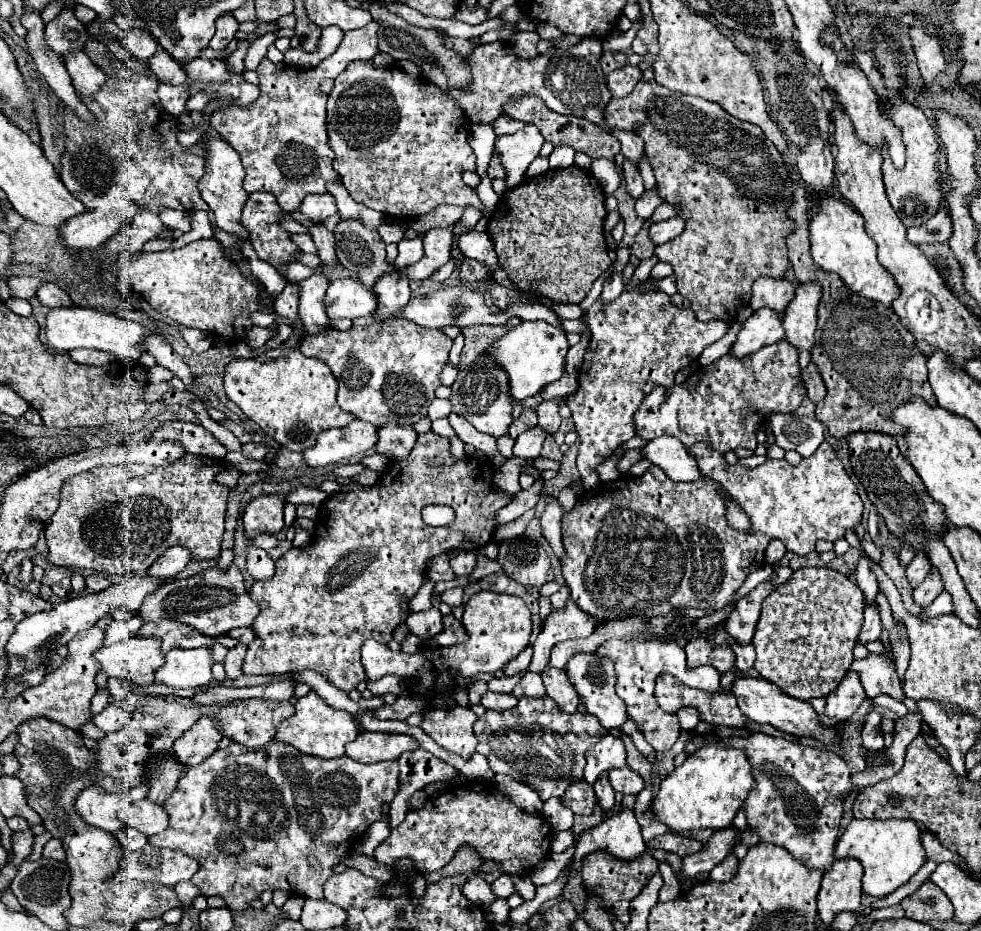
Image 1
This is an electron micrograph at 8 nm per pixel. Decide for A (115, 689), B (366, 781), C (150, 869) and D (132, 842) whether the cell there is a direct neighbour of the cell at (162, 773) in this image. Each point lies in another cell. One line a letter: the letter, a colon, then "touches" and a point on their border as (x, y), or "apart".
A: apart
B: touches (175, 788)
C: apart
D: apart

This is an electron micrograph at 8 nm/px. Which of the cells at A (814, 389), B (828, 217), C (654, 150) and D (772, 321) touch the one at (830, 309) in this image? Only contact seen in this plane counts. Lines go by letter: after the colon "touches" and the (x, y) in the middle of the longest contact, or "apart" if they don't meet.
A: touches (822, 381)
B: touches (837, 274)
C: touches (792, 220)
D: apart

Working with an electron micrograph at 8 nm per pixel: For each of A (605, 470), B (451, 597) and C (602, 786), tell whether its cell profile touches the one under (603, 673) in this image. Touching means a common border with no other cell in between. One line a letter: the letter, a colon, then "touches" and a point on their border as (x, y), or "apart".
A: apart
B: apart
C: apart

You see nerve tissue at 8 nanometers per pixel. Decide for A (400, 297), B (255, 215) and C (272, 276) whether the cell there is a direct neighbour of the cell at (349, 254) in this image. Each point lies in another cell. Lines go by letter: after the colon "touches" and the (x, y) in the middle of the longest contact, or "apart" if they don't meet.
A: touches (380, 277)
B: apart
C: apart

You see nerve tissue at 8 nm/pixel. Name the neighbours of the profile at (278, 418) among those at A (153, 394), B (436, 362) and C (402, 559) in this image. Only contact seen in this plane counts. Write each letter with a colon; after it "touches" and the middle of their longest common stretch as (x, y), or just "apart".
A: apart
B: touches (334, 378)
C: apart

